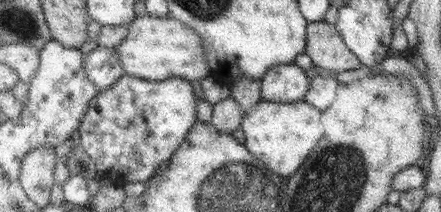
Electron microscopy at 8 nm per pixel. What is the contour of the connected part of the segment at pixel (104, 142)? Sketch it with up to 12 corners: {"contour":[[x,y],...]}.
{"contour":[[123,74],[90,102],[100,176],[146,183],[196,121],[191,82]]}

